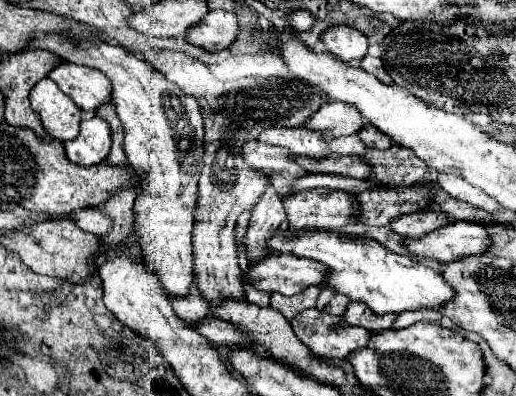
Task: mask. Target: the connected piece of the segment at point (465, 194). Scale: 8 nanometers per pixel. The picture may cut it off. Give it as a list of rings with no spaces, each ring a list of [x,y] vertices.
[[[439,172],[439,174],[437,174],[437,184],[439,184],[447,194],[451,194],[453,198],[457,198],[457,200],[461,200],[461,202],[469,202],[469,204],[473,204],[473,206],[477,206],[477,208],[483,208],[483,210],[489,212],[489,214],[493,214],[493,212],[499,210],[499,204],[497,204],[491,196],[487,196],[483,190],[479,190],[479,188],[467,184],[467,180],[463,180],[461,176],[451,176],[451,174]]]

